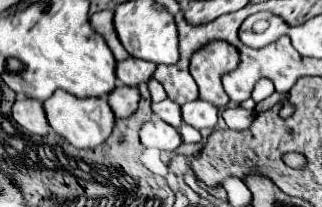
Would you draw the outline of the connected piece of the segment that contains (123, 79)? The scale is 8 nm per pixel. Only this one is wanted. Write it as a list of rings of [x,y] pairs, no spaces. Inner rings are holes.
[[[129,56],[127,60],[117,62],[115,76],[125,86],[137,86],[139,82],[147,82],[153,76],[153,68],[155,68],[153,62],[147,62],[147,60],[139,60],[139,58]]]

